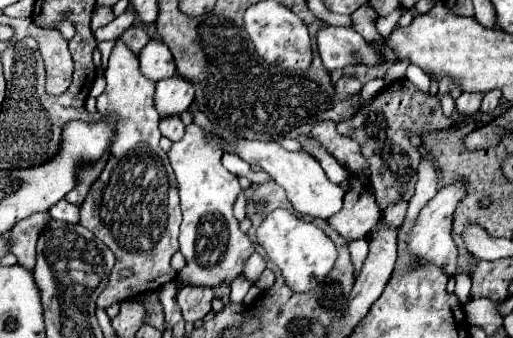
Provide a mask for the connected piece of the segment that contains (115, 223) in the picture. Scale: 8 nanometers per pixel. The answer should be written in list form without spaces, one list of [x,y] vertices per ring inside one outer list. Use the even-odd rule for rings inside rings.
[[[120,40],[110,54],[104,78],[108,86],[98,96],[96,108],[100,114],[112,114],[116,118],[116,134],[102,174],[80,204],[80,224],[94,232],[116,256],[108,286],[98,296],[98,308],[154,292],[176,278],[170,258],[178,252],[178,226],[182,222],[176,178],[166,152],[158,146],[162,136],[158,130],[160,116],[152,104],[156,82],[140,76],[138,56],[132,56]],[[122,268],[130,268],[134,274],[122,280],[118,278]]]

